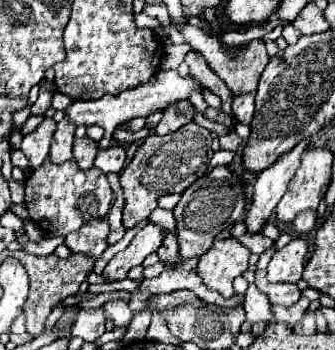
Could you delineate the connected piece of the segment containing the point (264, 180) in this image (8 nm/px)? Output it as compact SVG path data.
M309 138L301 140L291 152L285 152L283 156L277 158L267 170L263 170L255 182L251 206L247 208L243 222L247 224L249 232L259 232L261 226L267 222L271 212L275 210L277 202L289 188L289 180L295 176L299 164L301 164L301 154L309 148Z

